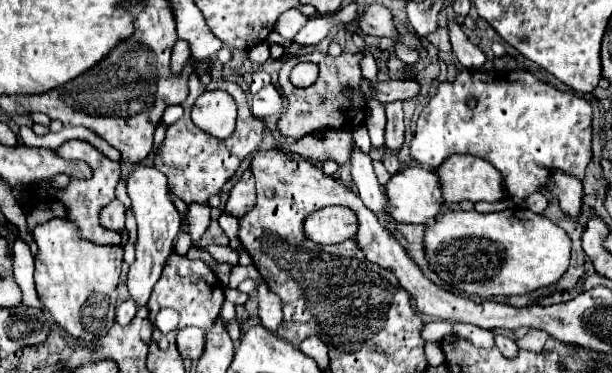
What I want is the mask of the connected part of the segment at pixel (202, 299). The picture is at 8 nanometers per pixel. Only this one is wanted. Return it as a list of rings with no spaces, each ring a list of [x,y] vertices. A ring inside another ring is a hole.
[[[172,252],[168,256],[168,262],[162,270],[160,280],[156,282],[156,286],[152,290],[148,308],[150,308],[150,320],[152,322],[154,322],[154,316],[160,308],[170,306],[170,308],[176,308],[180,312],[180,326],[178,328],[198,326],[198,328],[210,330],[214,320],[220,314],[222,302],[224,302],[224,286],[220,286],[216,274],[204,262],[190,260],[188,256],[180,256],[176,252]]]

